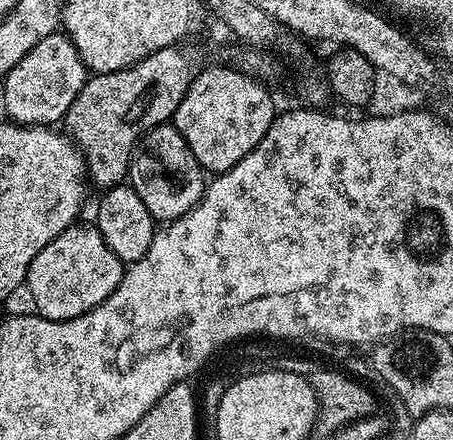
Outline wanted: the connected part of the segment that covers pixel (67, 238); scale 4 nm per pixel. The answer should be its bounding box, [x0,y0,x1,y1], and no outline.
[24,226,124,319]

